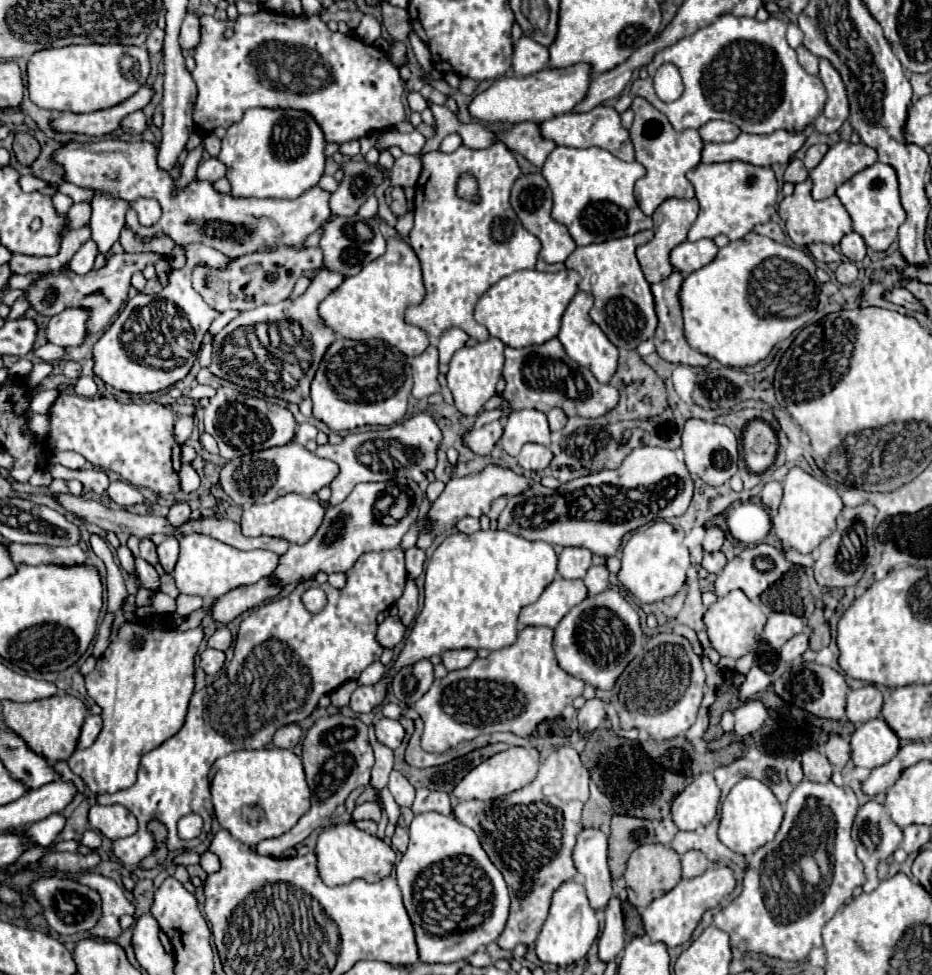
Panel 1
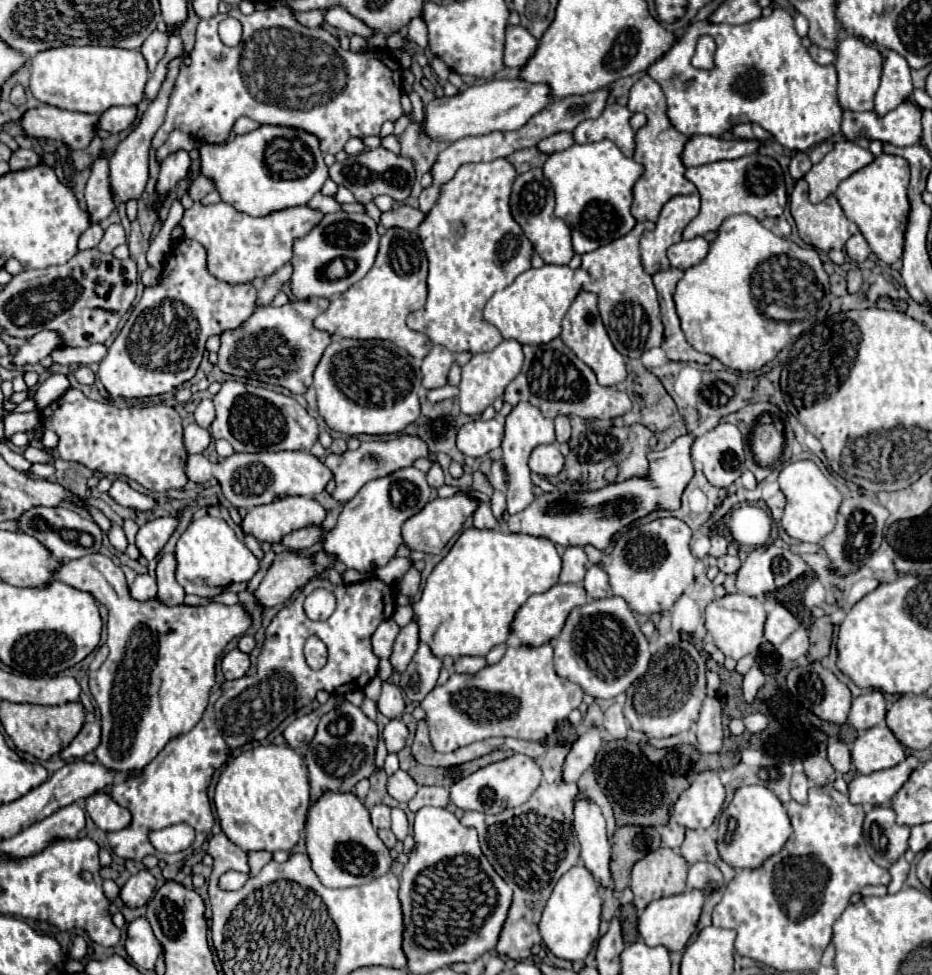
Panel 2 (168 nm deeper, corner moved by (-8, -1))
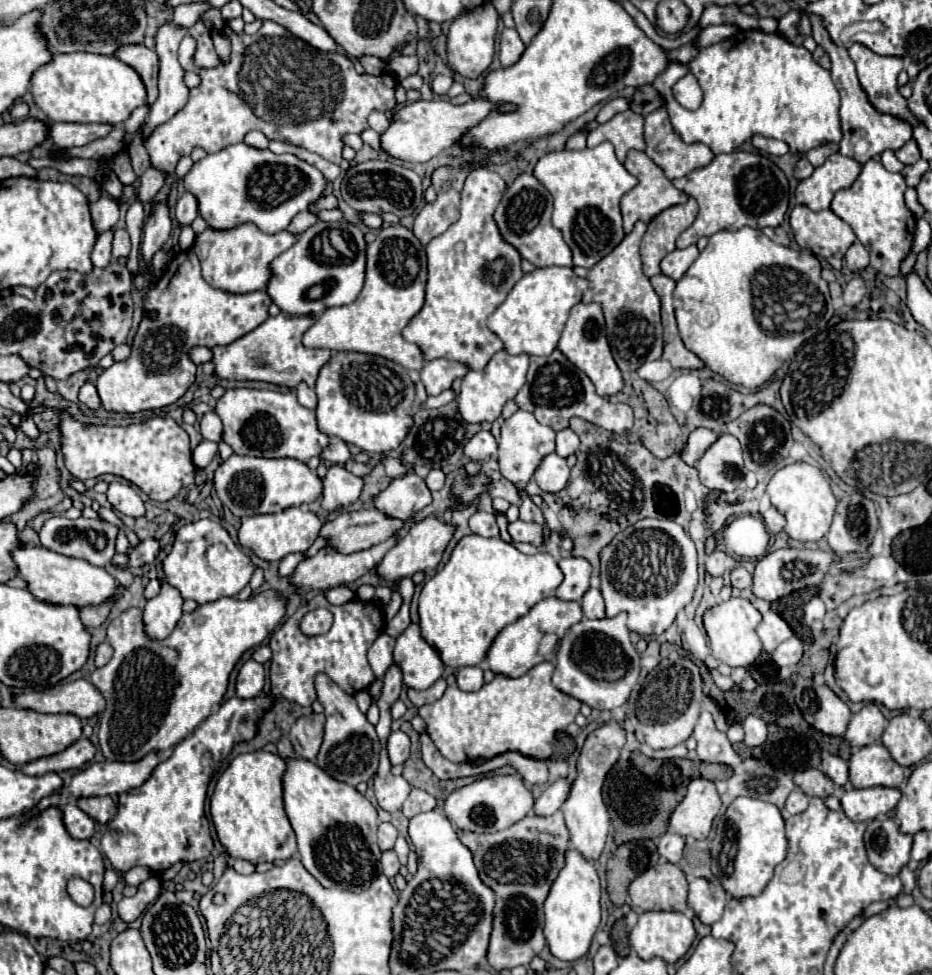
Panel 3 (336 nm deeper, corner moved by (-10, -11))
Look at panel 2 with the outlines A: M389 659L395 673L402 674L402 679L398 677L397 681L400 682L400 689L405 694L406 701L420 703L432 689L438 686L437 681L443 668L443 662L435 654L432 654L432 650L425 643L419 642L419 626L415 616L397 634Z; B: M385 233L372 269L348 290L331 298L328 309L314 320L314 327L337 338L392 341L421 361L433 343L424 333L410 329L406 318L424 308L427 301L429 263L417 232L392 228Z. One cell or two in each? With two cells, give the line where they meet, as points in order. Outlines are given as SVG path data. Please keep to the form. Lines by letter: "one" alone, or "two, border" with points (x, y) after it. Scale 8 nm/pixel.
A: two, border (419, 642), (408, 664), (400, 673)
B: one

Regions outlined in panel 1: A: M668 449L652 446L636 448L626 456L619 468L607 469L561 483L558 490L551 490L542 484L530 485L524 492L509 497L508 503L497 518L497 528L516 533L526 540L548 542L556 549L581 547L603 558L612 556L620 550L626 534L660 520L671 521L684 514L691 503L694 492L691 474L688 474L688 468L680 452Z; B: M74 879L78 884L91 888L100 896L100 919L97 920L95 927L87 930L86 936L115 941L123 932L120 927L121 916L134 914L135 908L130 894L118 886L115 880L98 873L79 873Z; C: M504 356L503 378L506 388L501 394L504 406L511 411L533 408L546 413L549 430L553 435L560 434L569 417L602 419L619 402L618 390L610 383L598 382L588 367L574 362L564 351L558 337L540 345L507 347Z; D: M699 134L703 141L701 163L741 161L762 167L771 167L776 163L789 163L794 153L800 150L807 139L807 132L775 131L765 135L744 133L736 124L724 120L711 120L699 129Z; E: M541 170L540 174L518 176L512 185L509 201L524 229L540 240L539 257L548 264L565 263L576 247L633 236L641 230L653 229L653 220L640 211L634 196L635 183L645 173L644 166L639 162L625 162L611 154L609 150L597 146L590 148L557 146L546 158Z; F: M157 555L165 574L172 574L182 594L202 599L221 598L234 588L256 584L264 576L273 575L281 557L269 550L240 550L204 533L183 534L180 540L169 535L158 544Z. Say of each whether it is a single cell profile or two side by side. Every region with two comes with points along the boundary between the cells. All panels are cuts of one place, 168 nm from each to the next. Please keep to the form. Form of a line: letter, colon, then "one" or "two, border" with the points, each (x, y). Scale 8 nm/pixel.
A: one
B: one
C: two, border (546, 414), (552, 408), (558, 407), (568, 417)
D: two, border (741, 133), (729, 141), (703, 143)
E: two, border (541, 172), (551, 192), (552, 205), (550, 214), (566, 228), (577, 246)
F: two, border (179, 540), (177, 559), (171, 571), (172, 573)

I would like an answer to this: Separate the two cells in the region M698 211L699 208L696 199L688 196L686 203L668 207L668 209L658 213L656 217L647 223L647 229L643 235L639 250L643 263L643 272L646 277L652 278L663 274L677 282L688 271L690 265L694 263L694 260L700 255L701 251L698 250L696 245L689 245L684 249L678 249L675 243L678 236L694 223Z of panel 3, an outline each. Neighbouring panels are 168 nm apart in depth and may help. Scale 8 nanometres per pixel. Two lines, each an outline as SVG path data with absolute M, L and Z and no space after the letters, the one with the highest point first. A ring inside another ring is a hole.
M688 196L686 203L668 207L647 223L639 250L646 277L661 275L662 259L676 249L678 236L694 223L698 211L696 199Z
M689 245L684 249L674 249L662 259L660 263L661 274L677 282L688 271L690 265L694 263L700 253L701 251L698 250L696 245Z

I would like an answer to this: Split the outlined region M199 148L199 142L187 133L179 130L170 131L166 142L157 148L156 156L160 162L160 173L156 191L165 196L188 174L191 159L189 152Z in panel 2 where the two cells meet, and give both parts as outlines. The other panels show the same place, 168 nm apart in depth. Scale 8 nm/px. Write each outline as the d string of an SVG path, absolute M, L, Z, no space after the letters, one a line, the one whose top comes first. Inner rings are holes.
M179 130L170 131L166 142L159 148L157 148L156 156L158 162L161 163L163 159L168 157L173 151L178 151L180 149L186 151L192 151L192 149L199 148L199 142L196 139L193 139L187 133Z
M178 150L170 153L160 164L160 173L156 184L156 191L165 196L188 174L191 159L189 151Z

